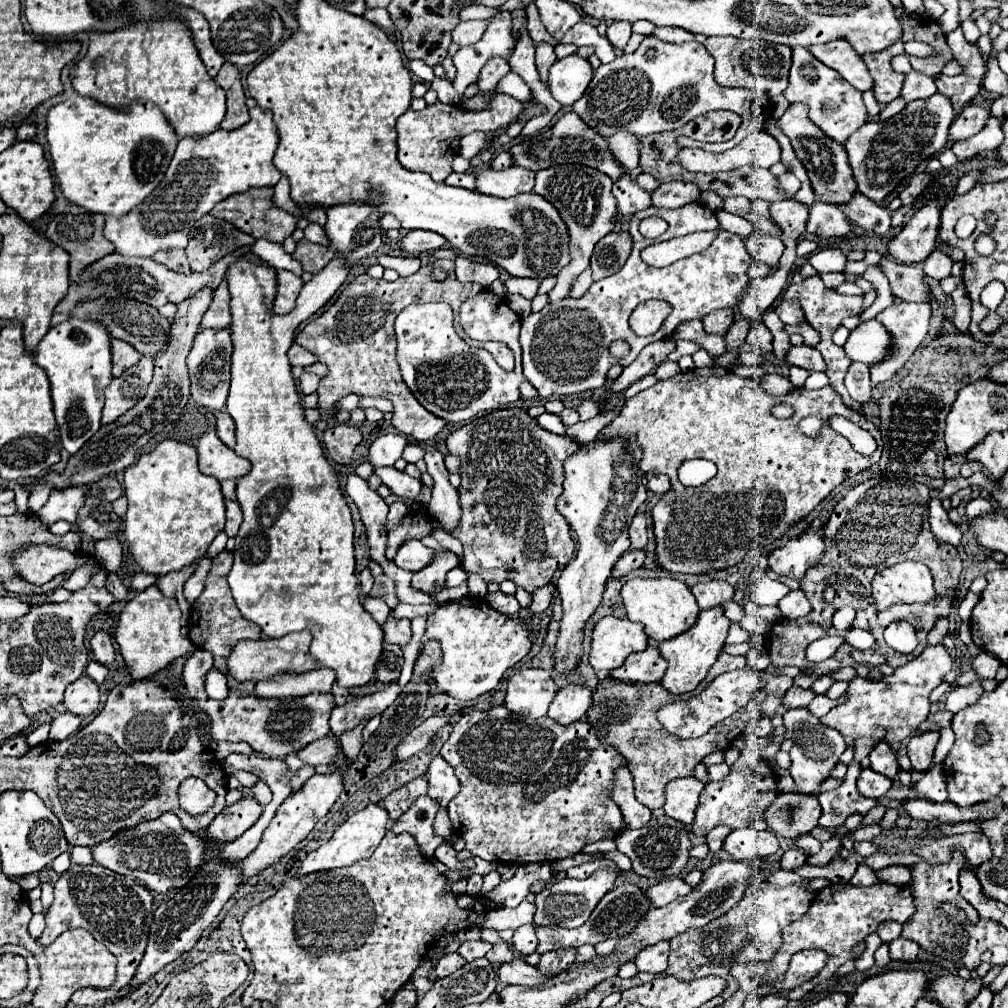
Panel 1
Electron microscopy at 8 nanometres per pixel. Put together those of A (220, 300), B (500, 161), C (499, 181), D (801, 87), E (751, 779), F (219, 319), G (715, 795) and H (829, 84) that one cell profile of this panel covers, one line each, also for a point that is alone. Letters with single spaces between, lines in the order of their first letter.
A F
B
C
D H
E G

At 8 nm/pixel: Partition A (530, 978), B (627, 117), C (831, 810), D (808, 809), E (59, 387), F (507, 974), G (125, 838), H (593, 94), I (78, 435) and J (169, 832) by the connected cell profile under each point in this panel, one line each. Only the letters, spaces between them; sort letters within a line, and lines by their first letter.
A F
B H
C
D
E I
G J

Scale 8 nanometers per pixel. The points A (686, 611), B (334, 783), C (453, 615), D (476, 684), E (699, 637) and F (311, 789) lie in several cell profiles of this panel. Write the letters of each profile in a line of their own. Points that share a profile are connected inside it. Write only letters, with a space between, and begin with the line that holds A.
A
B F
C D
E

